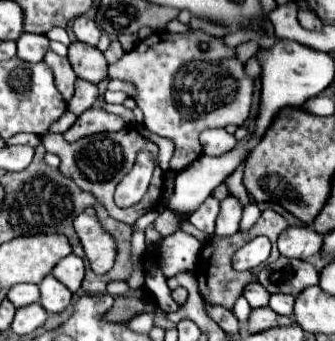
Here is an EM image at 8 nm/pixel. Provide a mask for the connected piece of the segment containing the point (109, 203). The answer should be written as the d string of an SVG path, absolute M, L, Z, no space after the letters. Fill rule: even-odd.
M125 126L123 130L119 132L101 132L101 134L93 134L93 136L87 136L87 138L81 138L77 142L67 142L63 138L63 134L43 134L41 136L41 142L45 146L47 152L51 154L57 154L59 160L61 160L61 174L65 174L67 178L71 178L81 190L87 190L91 194L95 194L97 202L101 206L105 206L105 210L109 212L111 218L119 220L119 222L125 222L129 226L133 226L133 222L147 214L151 208L155 208L161 198L163 198L163 180L165 180L165 174L159 166L155 166L155 174L153 174L153 182L147 190L147 194L143 196L141 200L141 208L135 206L135 208L119 208L115 202L113 202L113 190L115 186L119 184L119 180L133 168L133 162L135 162L135 154L141 150L141 148L147 148L151 150L155 156L159 152L157 144L143 138L139 132L135 132L131 126Z

